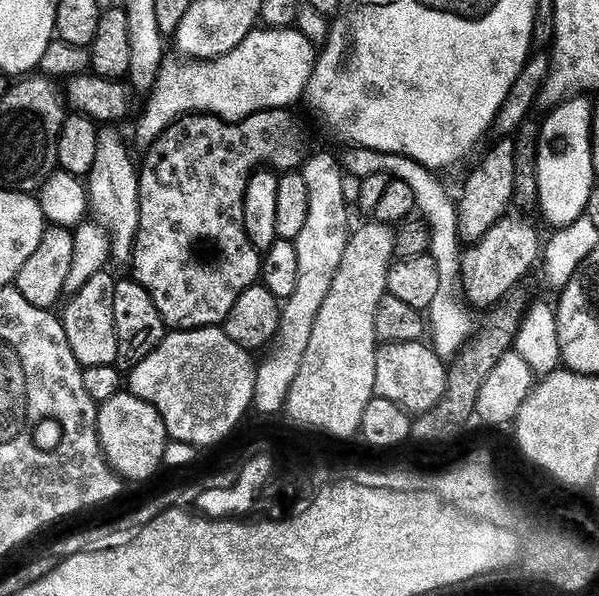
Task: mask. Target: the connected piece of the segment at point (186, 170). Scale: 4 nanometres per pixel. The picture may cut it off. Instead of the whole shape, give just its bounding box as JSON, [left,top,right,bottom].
[131,109,307,329]

